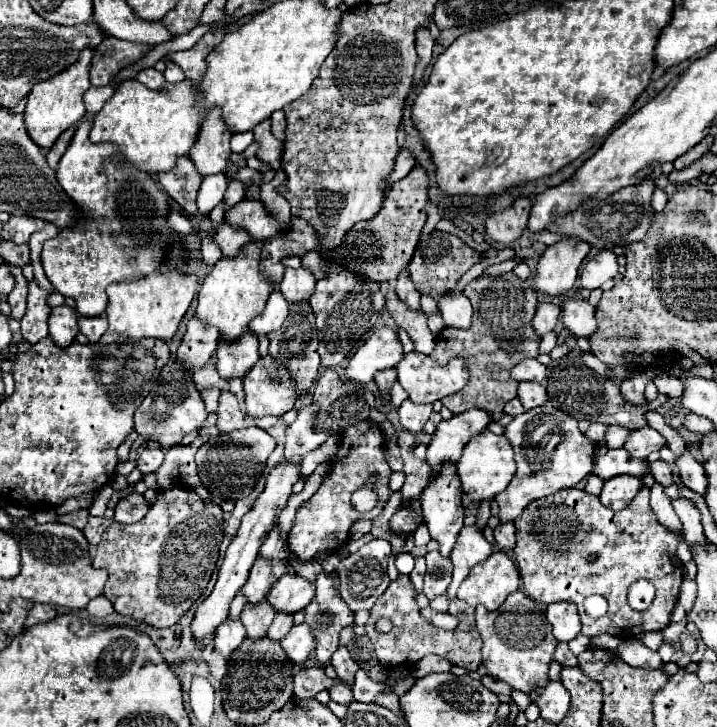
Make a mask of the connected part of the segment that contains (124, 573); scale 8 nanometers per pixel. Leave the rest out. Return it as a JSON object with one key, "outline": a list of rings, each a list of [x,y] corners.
{"outline":[[[166,490],[156,496],[154,506],[136,524],[118,524],[104,532],[100,544],[96,546],[94,568],[108,570],[108,582],[104,588],[106,598],[114,604],[118,614],[132,616],[156,628],[168,628],[176,624],[188,608],[206,590],[214,566],[218,562],[218,550],[224,538],[224,518],[220,502],[202,500],[194,490]]]}

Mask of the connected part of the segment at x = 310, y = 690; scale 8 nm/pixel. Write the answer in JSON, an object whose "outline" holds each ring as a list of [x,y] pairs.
{"outline":[[[312,666],[312,668],[304,668],[308,670],[306,674],[296,674],[294,676],[294,696],[296,698],[314,698],[318,692],[322,690],[330,690],[334,684],[341,683],[340,680],[330,680],[324,674],[324,668]]]}

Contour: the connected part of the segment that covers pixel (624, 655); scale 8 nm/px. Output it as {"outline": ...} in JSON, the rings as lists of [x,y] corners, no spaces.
{"outline":[[[626,638],[626,640],[620,640],[620,646],[618,646],[618,656],[630,664],[630,666],[636,666],[636,668],[660,668],[662,660],[658,656],[658,652],[652,652],[648,650],[638,638]]]}

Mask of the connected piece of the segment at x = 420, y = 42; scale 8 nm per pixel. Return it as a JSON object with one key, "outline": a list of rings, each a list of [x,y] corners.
{"outline":[[[420,28],[416,34],[416,50],[418,50],[418,64],[416,64],[416,72],[414,72],[414,84],[420,84],[426,66],[430,64],[432,58],[432,48],[434,48],[434,40],[430,36],[430,30]]]}

